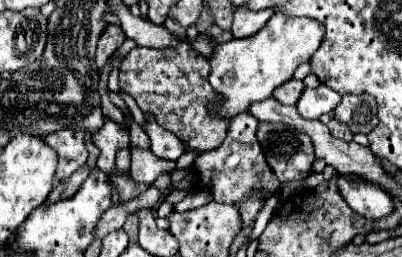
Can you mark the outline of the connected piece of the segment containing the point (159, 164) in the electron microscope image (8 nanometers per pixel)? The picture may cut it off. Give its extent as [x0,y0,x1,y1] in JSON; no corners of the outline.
[130,148,176,184]

